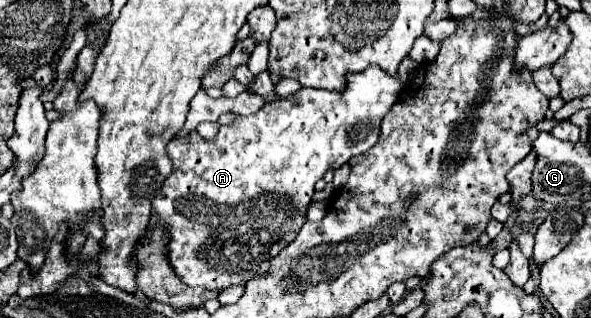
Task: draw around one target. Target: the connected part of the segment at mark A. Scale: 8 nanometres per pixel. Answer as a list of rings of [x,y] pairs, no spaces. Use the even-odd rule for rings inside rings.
[[[368,66],[368,70],[348,78],[348,90],[344,90],[344,94],[302,87],[286,99],[267,103],[254,114],[237,116],[231,124],[220,126],[214,140],[204,140],[196,130],[186,136],[176,136],[168,144],[168,156],[174,168],[152,200],[154,214],[146,228],[148,234],[154,232],[154,226],[166,230],[166,258],[174,274],[184,284],[200,288],[228,288],[246,284],[256,274],[264,274],[272,254],[278,254],[292,242],[306,222],[314,184],[330,168],[340,168],[350,158],[368,152],[376,144],[382,118],[392,110],[400,90],[400,78],[388,78],[378,66]],[[262,194],[270,194],[270,206],[238,206],[256,202]]]

